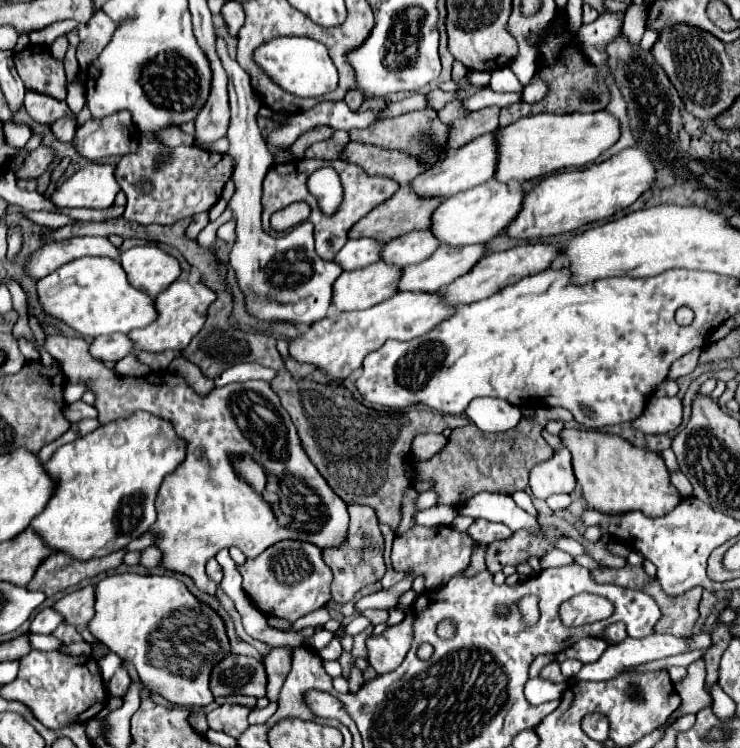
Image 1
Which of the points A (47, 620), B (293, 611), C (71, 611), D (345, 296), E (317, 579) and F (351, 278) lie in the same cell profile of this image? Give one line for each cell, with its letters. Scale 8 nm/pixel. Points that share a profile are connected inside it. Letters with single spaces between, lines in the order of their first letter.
A
B E
C
D F

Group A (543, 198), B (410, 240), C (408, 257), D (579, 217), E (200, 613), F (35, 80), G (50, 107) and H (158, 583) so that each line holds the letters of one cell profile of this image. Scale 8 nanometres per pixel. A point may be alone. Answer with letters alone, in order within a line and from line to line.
A D
B C
E H
F
G

